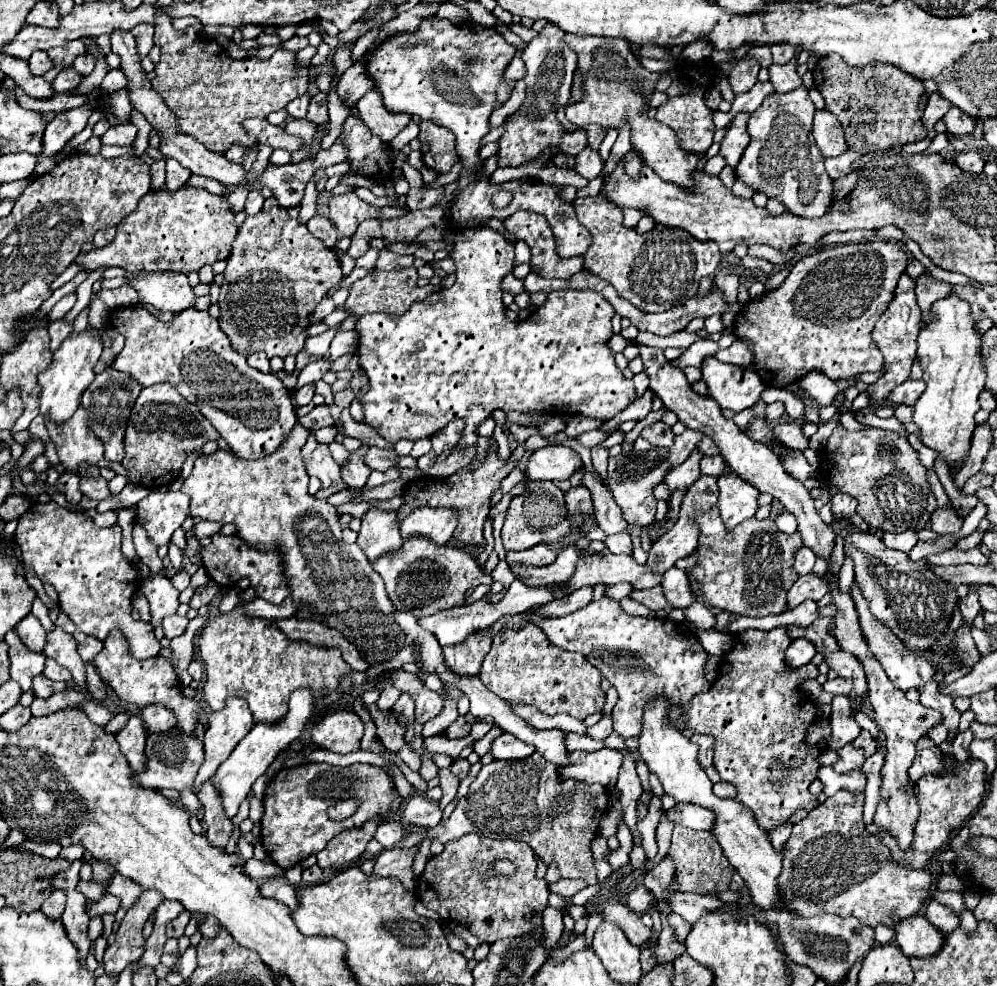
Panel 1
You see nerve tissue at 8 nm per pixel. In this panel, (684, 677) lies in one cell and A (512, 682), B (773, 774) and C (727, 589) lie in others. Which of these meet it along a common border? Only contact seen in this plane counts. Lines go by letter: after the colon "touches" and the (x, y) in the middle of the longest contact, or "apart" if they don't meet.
A: touches (568, 650)
B: touches (696, 694)
C: apart

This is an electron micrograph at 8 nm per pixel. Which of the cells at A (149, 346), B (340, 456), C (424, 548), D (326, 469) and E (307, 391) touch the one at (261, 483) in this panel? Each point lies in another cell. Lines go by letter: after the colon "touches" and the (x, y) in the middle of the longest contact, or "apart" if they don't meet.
A: touches (269, 453)
B: apart
C: touches (384, 586)
D: touches (302, 458)
E: apart

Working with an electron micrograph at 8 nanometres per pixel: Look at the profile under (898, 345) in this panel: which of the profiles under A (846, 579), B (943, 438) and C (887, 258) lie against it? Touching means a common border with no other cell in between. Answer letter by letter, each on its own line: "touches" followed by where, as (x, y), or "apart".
A: apart
B: touches (915, 338)
C: touches (877, 321)

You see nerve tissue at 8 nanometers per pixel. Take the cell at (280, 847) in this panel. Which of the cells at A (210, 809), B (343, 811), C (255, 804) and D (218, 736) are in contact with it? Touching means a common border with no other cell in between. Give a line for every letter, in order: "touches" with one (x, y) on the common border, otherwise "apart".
A: apart
B: touches (336, 804)
C: touches (263, 811)
D: apart

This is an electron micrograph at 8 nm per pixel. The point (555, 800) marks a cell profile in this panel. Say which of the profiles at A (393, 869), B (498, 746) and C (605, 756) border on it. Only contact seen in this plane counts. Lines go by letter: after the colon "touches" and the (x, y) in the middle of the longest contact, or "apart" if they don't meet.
A: touches (408, 846)
B: touches (515, 759)
C: touches (579, 780)

